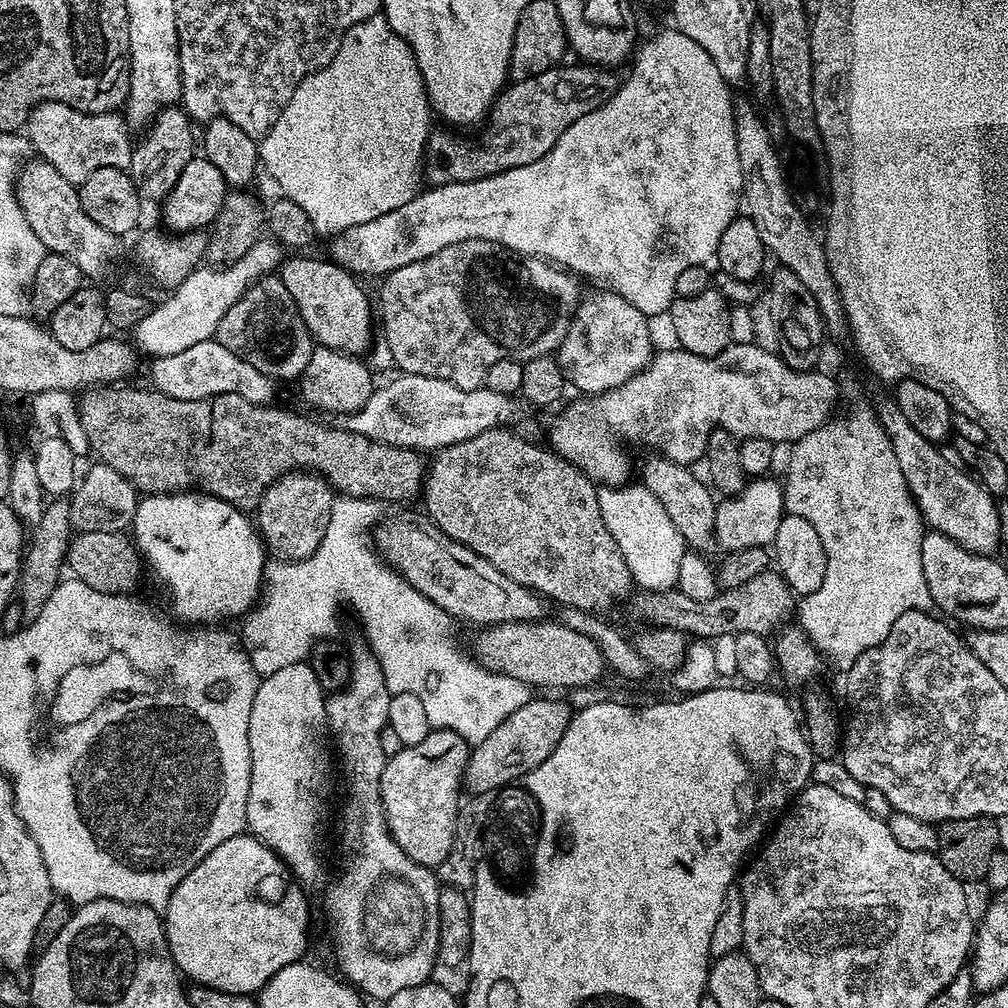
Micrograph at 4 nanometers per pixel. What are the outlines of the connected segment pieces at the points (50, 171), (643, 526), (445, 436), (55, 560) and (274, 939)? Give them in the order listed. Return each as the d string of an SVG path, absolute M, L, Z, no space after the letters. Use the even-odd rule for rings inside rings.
M32 158L28 162L29 164L25 168L23 165L19 169L14 183L16 200L22 206L22 214L26 218L26 222L30 222L30 230L34 230L34 234L38 234L38 238L48 252L57 252L70 258L70 262L74 262L74 266L78 266L78 270L85 278L96 282L99 276L107 274L112 259L120 252L121 241L114 234L110 234L110 230L98 226L98 222L94 222L94 218L90 218L90 214L86 214L86 210L82 210L77 185L62 178L62 174L58 174L58 170L54 170L54 166L50 166L45 160Z
M629 482L623 486L604 486L598 491L598 506L602 510L602 522L606 522L606 530L614 534L614 542L618 542L618 550L622 550L622 558L626 558L626 566L632 575L632 584L637 589L649 592L667 592L676 588L678 582L678 566L686 551L682 534L678 534L678 526L662 510L662 502L650 494L650 490L640 482Z
M396 374L385 388L372 391L364 408L347 413L342 426L383 444L432 454L451 444L466 442L466 438L474 438L474 434L511 425L518 416L516 402L516 396L494 394L494 390L486 387L462 390L442 378Z
M53 499L45 507L40 521L34 525L33 532L36 533L33 536L31 533L30 541L27 543L24 563L20 567L20 582L18 585L18 604L20 600L20 612L24 615L23 623L25 625L32 624L34 618L38 618L42 606L46 605L47 598L54 593L61 582L68 558L68 543L74 535L72 519L70 518L71 505L71 499Z
M241 834L222 842L222 846L214 846L214 850L210 850L210 854L206 854L206 858L202 858L202 862L198 862L198 866L194 866L194 870L190 870L190 874L186 874L186 878L182 878L182 882L178 882L174 894L170 894L170 902L162 910L168 949L174 958L177 969L187 979L189 976L192 984L210 986L214 990L226 990L227 992L259 993L260 989L266 986L266 982L270 982L270 978L274 978L274 974L278 974L278 970L297 963L303 957L300 955L308 948L308 900L299 887L303 888L288 871L283 860L251 834Z

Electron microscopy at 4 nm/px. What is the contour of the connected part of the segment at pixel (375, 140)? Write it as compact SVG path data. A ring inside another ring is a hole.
M377 14L358 22L342 38L338 46L338 54L326 65L319 68L317 72L312 72L294 90L290 102L286 102L286 110L278 114L278 122L258 144L258 160L266 171L272 175L272 180L277 184L279 195L290 198L290 202L298 202L302 210L306 210L306 215L314 226L314 230L321 237L331 238L340 232L350 230L354 226L362 226L362 222L374 222L374 218L382 218L382 214L390 214L390 210L398 210L410 198L414 198L422 188L422 165L426 160L426 149L428 146L428 134L433 131L434 113L431 104L428 103L428 95L424 93L424 83L422 74L418 70L418 62L410 50L410 46L388 23L384 21L383 15Z

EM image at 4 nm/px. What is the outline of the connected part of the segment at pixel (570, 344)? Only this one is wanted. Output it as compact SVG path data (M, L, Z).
M611 290L600 291L604 292L592 292L589 296L587 293L581 299L570 322L570 328L566 330L566 338L558 349L564 379L571 387L573 384L580 394L595 394L617 388L622 382L641 372L654 355L652 332L648 329L649 317L644 316L642 310L638 310L638 306L630 306L630 302L626 302L626 298L622 298L618 293Z

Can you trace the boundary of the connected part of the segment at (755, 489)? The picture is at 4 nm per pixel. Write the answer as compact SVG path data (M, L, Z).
M771 475L752 478L744 485L738 496L721 499L716 506L714 530L715 547L724 548L725 553L737 552L743 548L763 548L771 545L778 534L778 522L784 515L784 486Z

